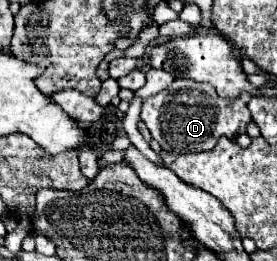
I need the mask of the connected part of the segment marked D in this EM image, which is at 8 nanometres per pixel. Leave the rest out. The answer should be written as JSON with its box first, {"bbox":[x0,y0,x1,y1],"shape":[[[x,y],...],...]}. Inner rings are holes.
{"bbox":[141,78,251,152],"shape":[[[175,78],[163,92],[147,98],[141,108],[141,120],[147,124],[151,136],[165,152],[209,152],[221,136],[235,140],[247,130],[251,114],[243,98],[225,100],[211,84],[201,84],[189,78]]]}

